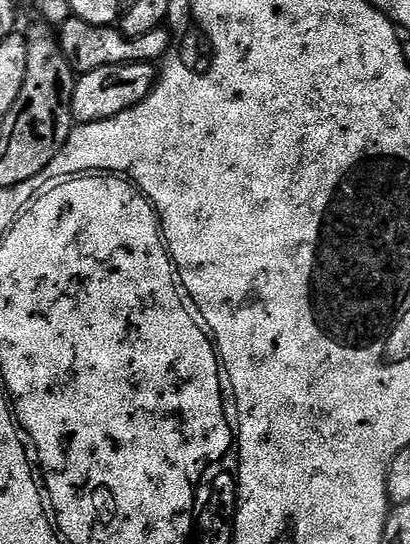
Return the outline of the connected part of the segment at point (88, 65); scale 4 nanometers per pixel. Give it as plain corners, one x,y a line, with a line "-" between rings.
71,17
64,21
57,32
58,43
62,47
68,65
78,75
87,75
101,67
115,67
125,63
153,64
170,47
171,32
159,29
144,33
144,37
124,37
117,26
97,27
88,21

